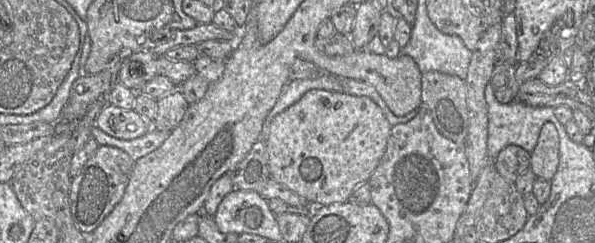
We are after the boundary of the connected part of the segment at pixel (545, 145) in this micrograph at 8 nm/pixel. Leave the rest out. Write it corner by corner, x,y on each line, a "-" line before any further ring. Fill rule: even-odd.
553,123
542,126
538,142
531,153
530,170
537,178
551,181
559,164
559,135

